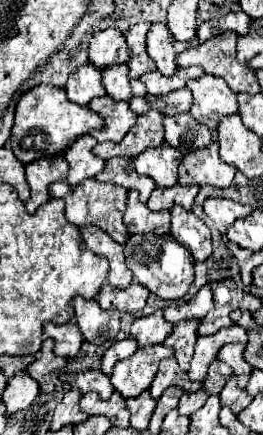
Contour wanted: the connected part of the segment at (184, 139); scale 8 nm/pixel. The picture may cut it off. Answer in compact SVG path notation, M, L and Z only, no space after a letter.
M189 113L165 117L165 141L175 147L177 151L191 153L193 149L203 149L205 145L211 145L213 133L205 129L205 125L193 121Z

